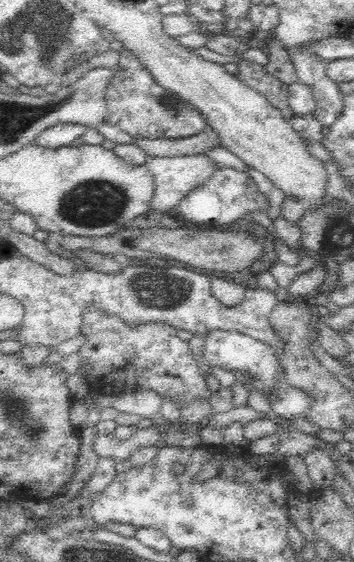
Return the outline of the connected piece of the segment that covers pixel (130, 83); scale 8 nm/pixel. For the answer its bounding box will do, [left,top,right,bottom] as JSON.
[104,50,207,140]

